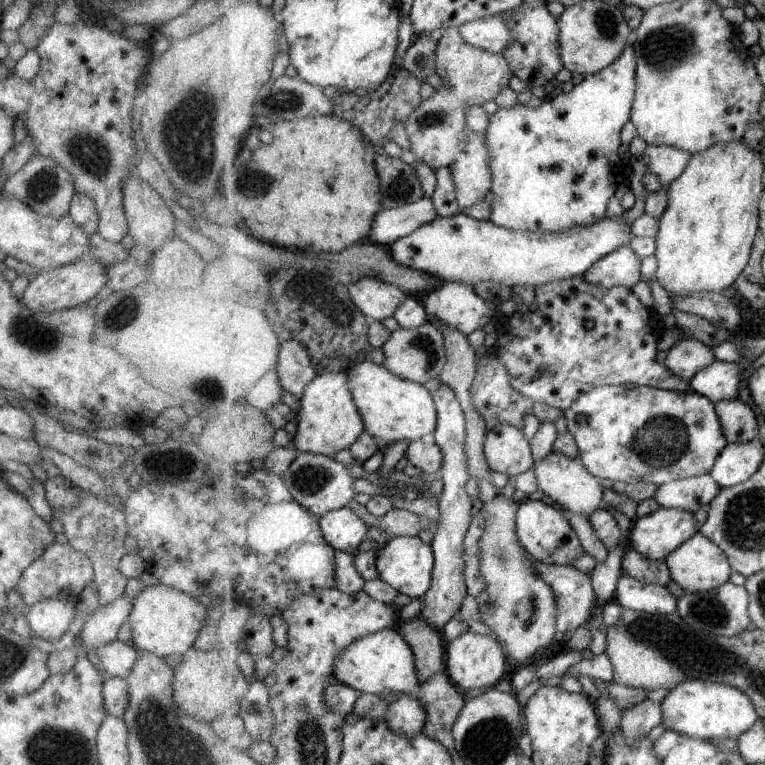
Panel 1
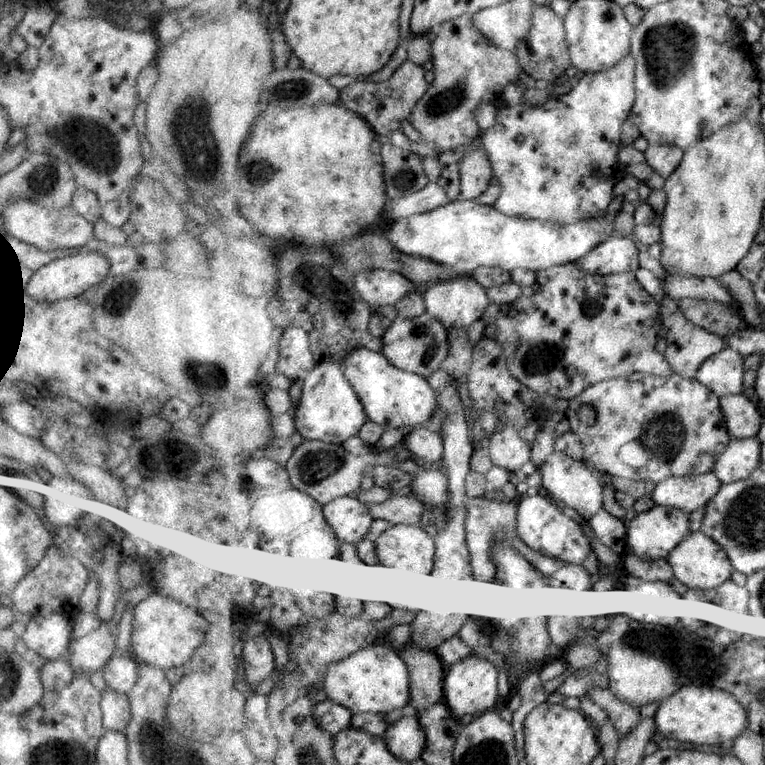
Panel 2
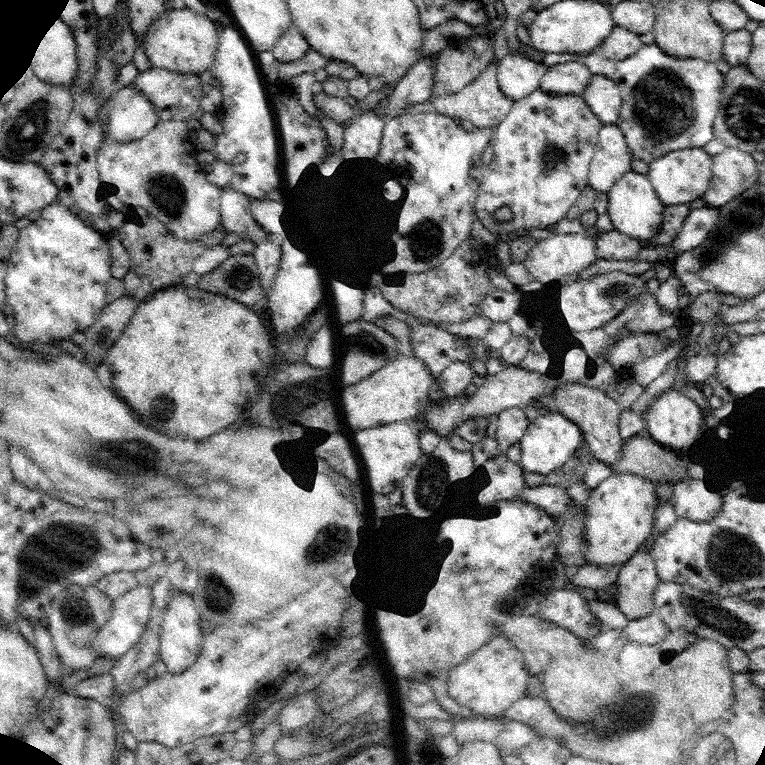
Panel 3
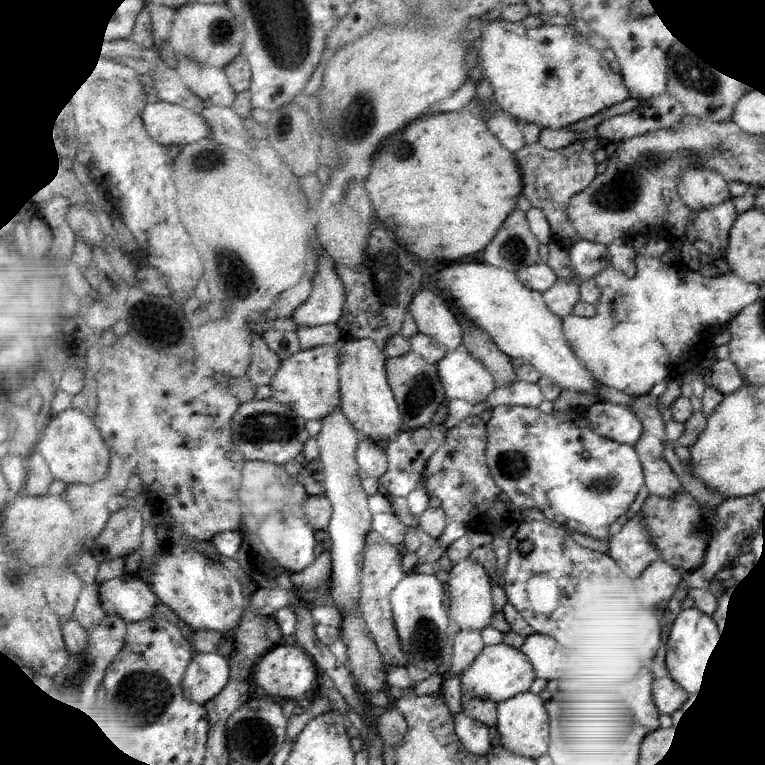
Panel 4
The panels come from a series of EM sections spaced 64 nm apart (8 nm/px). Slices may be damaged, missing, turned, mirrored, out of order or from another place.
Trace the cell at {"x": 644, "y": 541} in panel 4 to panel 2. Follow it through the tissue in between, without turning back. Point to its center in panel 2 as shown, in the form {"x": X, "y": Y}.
{"x": 687, "y": 348}

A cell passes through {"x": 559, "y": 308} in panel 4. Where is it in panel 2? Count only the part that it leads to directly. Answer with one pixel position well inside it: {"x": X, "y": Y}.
{"x": 477, "y": 170}

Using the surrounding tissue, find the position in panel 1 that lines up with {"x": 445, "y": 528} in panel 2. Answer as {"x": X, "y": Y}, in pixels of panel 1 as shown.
{"x": 443, "y": 539}

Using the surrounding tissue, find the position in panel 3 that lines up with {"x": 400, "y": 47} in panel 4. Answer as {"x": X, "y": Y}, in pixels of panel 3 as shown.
{"x": 58, "y": 431}

